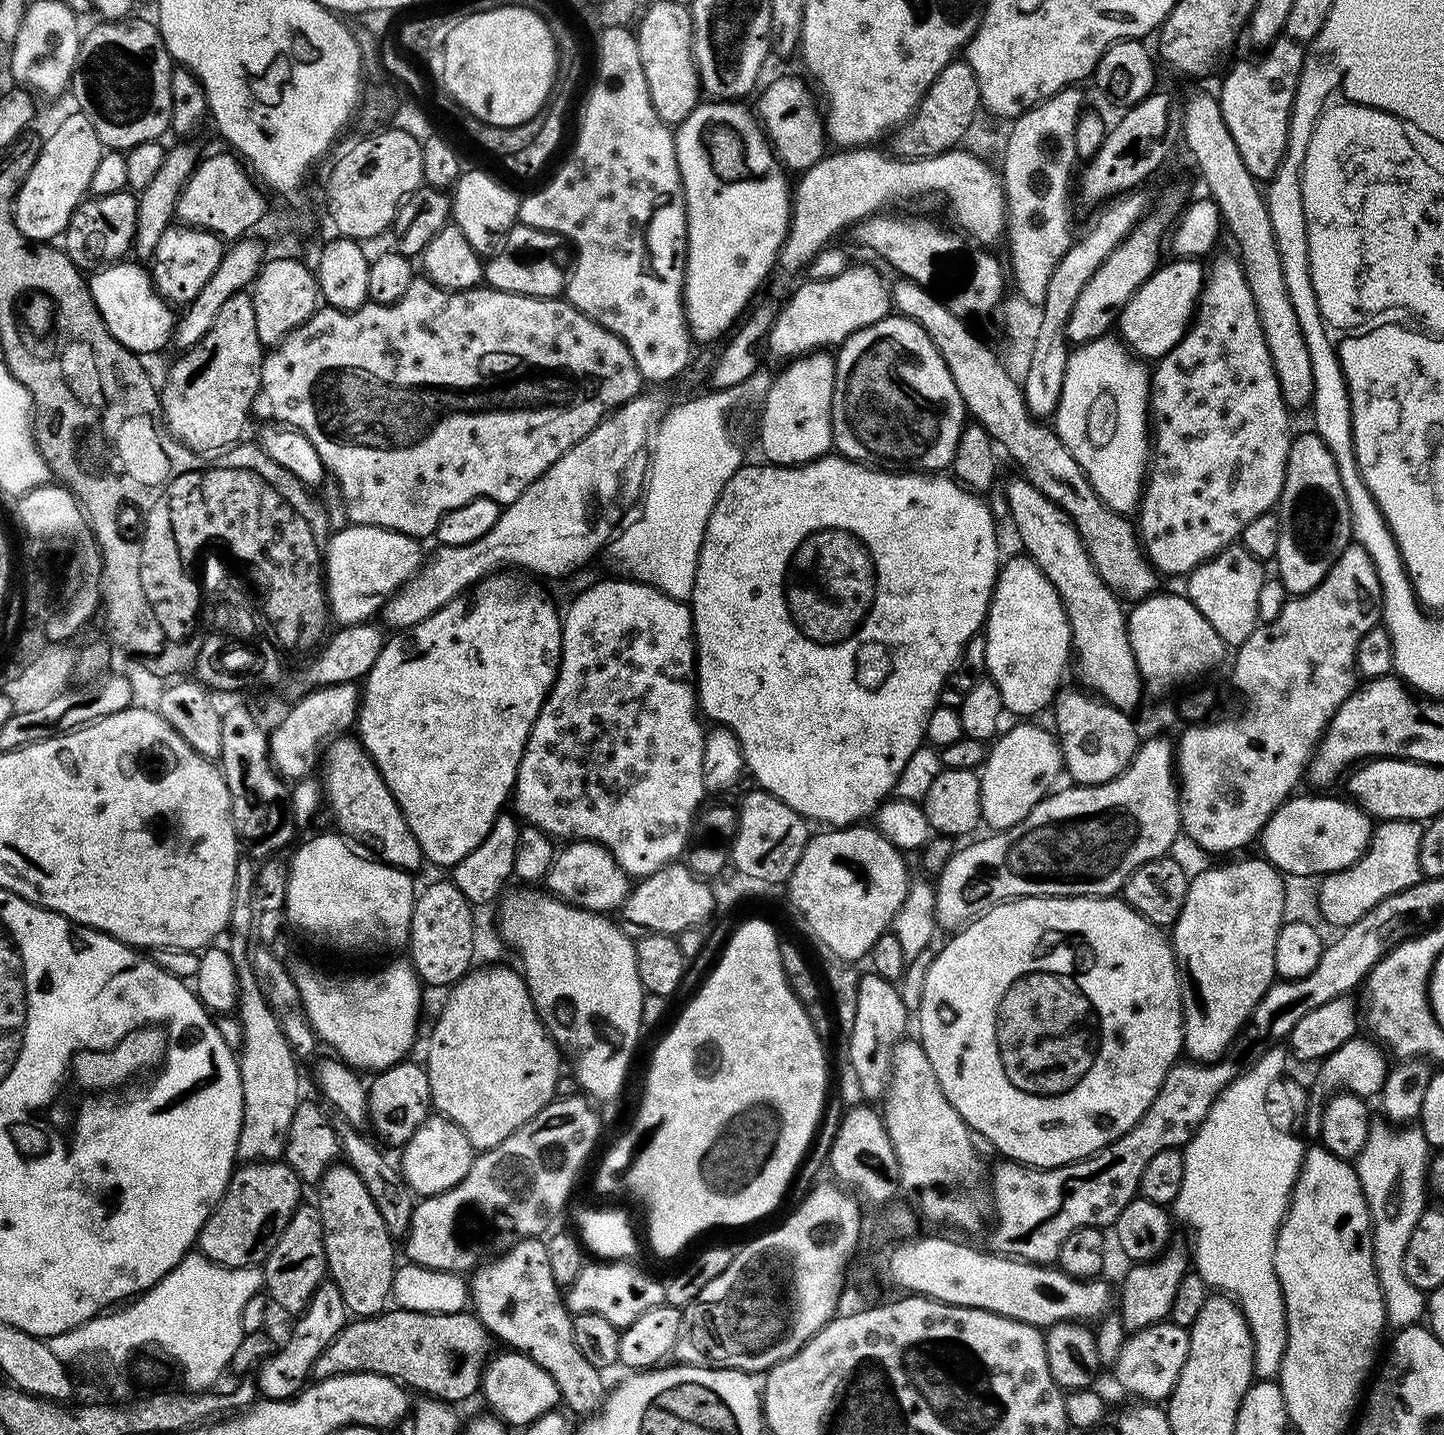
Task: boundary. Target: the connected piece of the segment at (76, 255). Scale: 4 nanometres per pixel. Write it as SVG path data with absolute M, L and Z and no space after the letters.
M128 190L93 195L91 198L85 198L80 201L79 206L72 211L68 228L64 231L62 237L64 253L76 262L77 268L81 270L96 270L105 262L123 261L127 257L124 255L133 251L136 239L136 201L137 197Z

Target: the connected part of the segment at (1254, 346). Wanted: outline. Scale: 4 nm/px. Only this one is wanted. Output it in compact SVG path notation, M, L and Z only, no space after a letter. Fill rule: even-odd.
M1235 255L1218 257L1213 262L1212 268L1210 264L1192 327L1166 355L1160 357L1155 368L1150 376L1150 416L1154 421L1154 455L1150 460L1150 479L1147 481L1146 491L1141 495L1138 505L1138 513L1140 512L1138 535L1142 541L1143 550L1157 573L1164 575L1165 572L1168 576L1181 575L1180 577L1183 577L1195 570L1198 565L1205 564L1211 556L1218 555L1222 549L1239 541L1242 530L1246 530L1246 526L1250 526L1254 518L1258 518L1263 512L1273 511L1277 507L1284 489L1288 451L1294 439L1294 432L1288 429L1290 409L1288 403L1282 398L1278 374L1274 370L1274 362L1270 358L1270 350L1262 334L1258 310L1254 306L1254 294L1250 294L1244 266Z

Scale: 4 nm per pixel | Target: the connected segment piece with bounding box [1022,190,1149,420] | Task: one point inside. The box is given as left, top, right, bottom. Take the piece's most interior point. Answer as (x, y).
(1042, 388)

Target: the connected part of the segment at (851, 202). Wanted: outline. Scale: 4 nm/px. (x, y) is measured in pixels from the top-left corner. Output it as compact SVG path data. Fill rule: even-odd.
M857 146L836 153L825 154L814 166L810 166L799 177L800 185L795 185L792 208L792 223L784 245L780 247L779 267L792 272L795 268L805 269L811 260L833 243L832 240L843 228L851 229L867 216L877 215L887 209L888 204L899 200L916 200L919 196L946 196L948 208L957 222L977 240L980 246L992 246L996 239L1003 237L1008 222L1008 199L1004 197L1004 181L997 169L988 164L987 159L980 159L965 150L943 152L937 156L927 156L921 160L906 160L895 155L883 156L872 146Z

